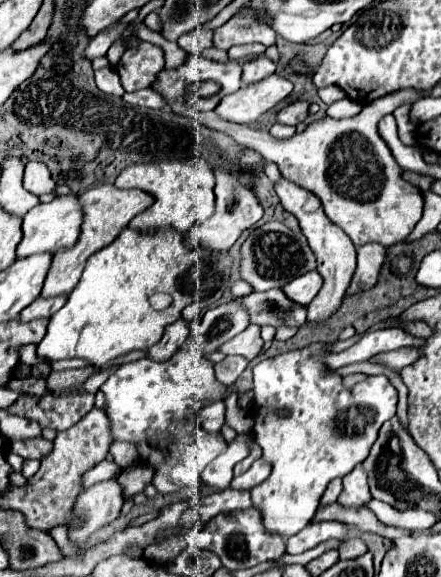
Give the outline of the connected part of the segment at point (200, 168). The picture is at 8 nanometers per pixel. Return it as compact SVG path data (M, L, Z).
M191 158L183 162L171 160L171 162L159 162L159 164L135 164L117 176L115 186L141 188L155 198L153 206L149 206L143 214L135 216L129 222L131 230L155 232L161 228L171 228L175 232L187 234L191 226L207 220L215 212L215 194L213 194L215 176L211 172L211 166L203 158L195 158L195 160Z

